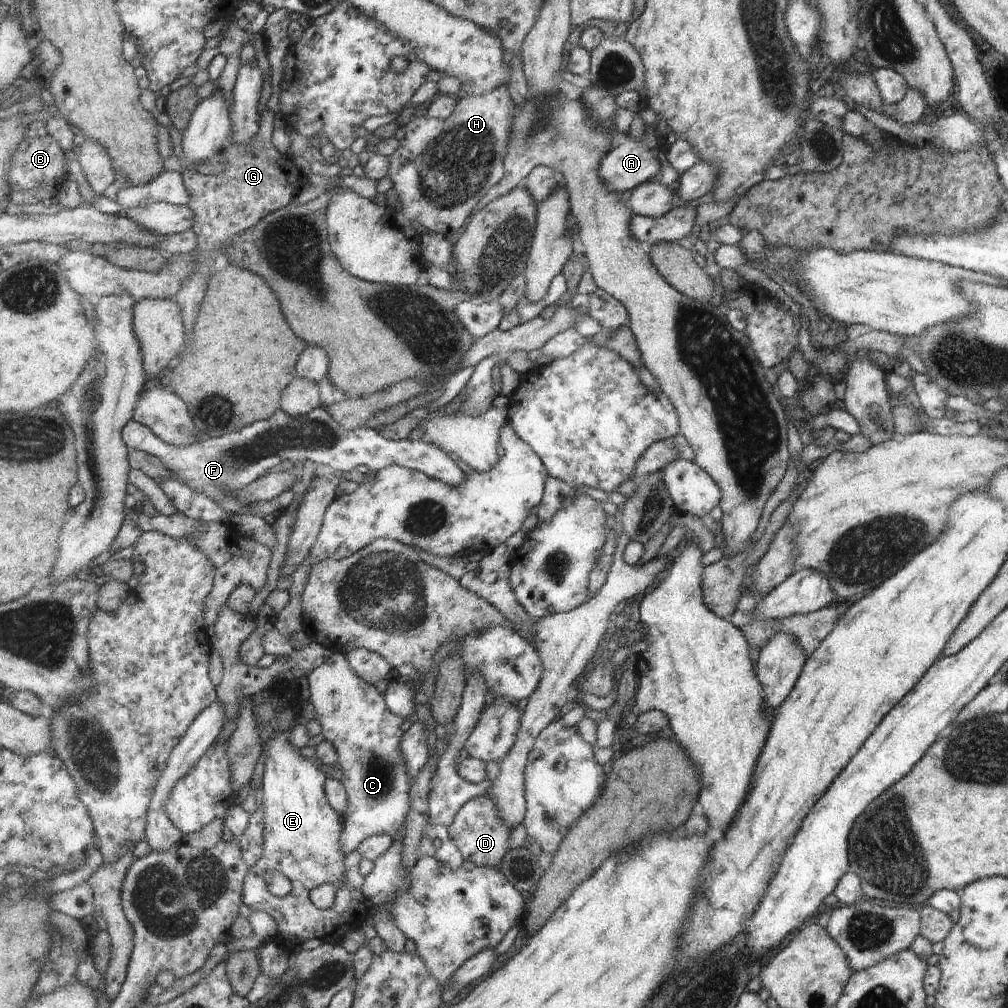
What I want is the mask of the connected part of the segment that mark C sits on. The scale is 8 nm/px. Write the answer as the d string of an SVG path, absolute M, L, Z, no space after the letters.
M332 653L322 665L307 676L314 707L314 718L320 723L321 734L331 742L339 753L343 774L342 783L346 786L349 809L343 814L344 829L341 844L345 855L358 849L366 838L373 835L391 835L403 828L407 814L411 810L412 776L402 749L402 738L406 733L401 730L405 722L402 715L390 710L388 700L371 683L365 682L351 666L344 653Z

